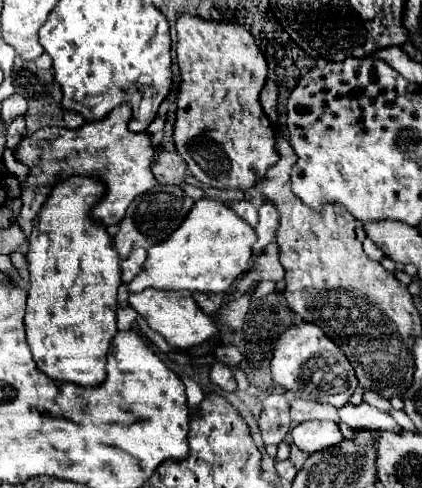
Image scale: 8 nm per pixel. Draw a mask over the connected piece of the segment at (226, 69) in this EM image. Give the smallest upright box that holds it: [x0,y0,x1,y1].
[174,16,280,190]

